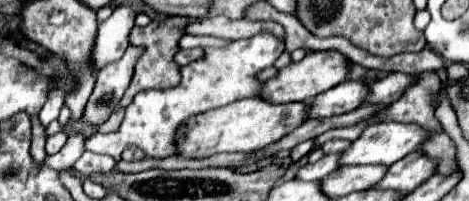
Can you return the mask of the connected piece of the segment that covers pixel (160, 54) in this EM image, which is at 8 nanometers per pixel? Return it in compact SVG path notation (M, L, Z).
M169 18L165 22L151 22L149 26L143 26L143 28L141 26L135 26L131 30L129 44L143 46L145 52L143 52L143 58L139 58L139 62L137 62L137 70L133 74L131 86L127 88L127 94L121 98L121 102L117 106L111 107L111 112L117 112L121 108L127 108L131 104L133 96L137 92L141 92L141 90L151 90L151 88L165 90L165 88L173 88L173 86L179 84L179 66L173 62L173 56L179 50L177 42L183 36L183 28L185 28L187 22L189 22L189 18Z

